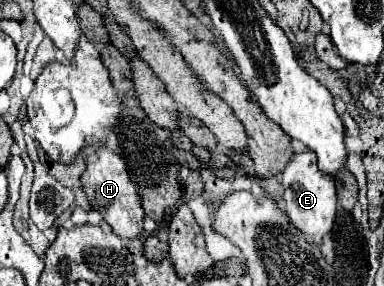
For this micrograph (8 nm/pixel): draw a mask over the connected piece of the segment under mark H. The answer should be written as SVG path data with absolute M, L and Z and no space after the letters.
M100 147L100 151L90 155L86 159L86 171L82 173L80 181L82 181L82 189L84 189L92 209L104 217L104 221L112 227L112 231L118 237L130 239L130 237L140 235L142 217L144 217L144 211L140 207L140 197L138 197L136 187L132 185L128 173L126 173L124 161L114 151Z

